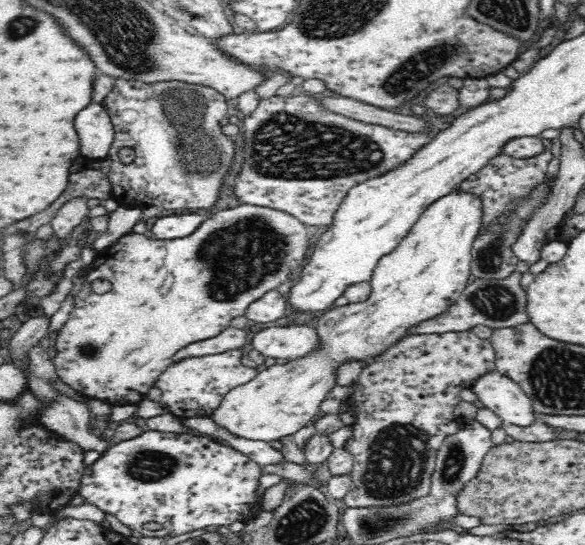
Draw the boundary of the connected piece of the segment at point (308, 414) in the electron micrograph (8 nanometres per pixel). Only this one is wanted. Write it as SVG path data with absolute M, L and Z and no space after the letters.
M452 191L450 194L443 196L442 199L438 199L435 203L432 203L430 207L424 211L424 214L420 216L420 220L416 222L414 228L411 232L406 235L406 238L402 239L402 242L387 255L384 255L376 265L376 268L373 268L372 276L369 280L370 290L369 296L365 298L364 301L357 301L356 303L348 303L345 306L332 306L326 311L323 311L322 316L319 316L318 324L316 324L316 336L317 342L313 346L310 352L306 352L304 356L296 358L288 362L288 364L274 364L266 368L263 372L259 372L252 380L249 380L246 384L241 384L236 386L230 392L227 392L220 403L220 406L211 414L211 419L228 429L232 434L241 436L242 438L248 438L248 440L259 440L259 441L278 441L284 436L290 436L290 434L296 434L300 428L304 428L318 412L320 412L320 404L324 402L324 399L331 396L330 390L334 388L337 384L337 376L344 367L347 367L348 364L369 364L374 358L382 355L384 351L387 351L390 347L394 347L396 343L402 342L404 338L407 338L408 335L416 335L415 331L420 324L426 322L427 320L434 319L435 316L441 315L443 312L446 312L448 308L456 304L456 301L460 298L462 291L466 288L466 285L472 280L471 276L471 249L473 248L473 242L477 238L477 235L481 230L481 204L480 200L476 198L476 195L466 195L460 193L460 191Z

